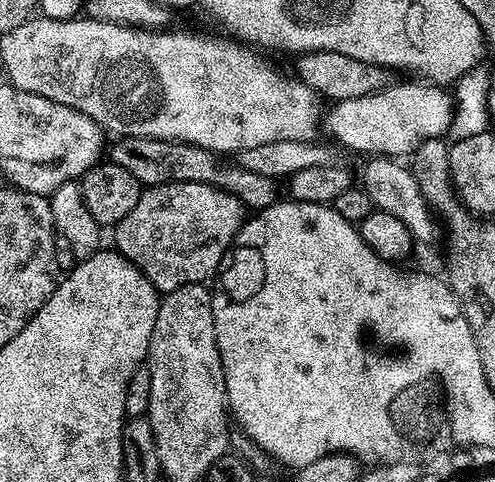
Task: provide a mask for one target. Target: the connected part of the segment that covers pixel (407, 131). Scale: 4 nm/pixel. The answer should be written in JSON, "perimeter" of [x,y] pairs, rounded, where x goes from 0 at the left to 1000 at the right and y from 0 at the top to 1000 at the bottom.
{"perimeter":[[[859,168],[834,170],[842,172],[798,174],[796,170],[792,176],[778,178],[772,189],[760,189],[741,201],[679,207],[667,220],[673,224],[667,230],[663,224],[653,239],[655,270],[657,263],[665,270],[663,286],[691,307],[697,303],[705,313],[731,313],[731,324],[737,326],[818,326],[855,293],[893,286],[913,259],[917,199],[897,178],[869,176]]]}

